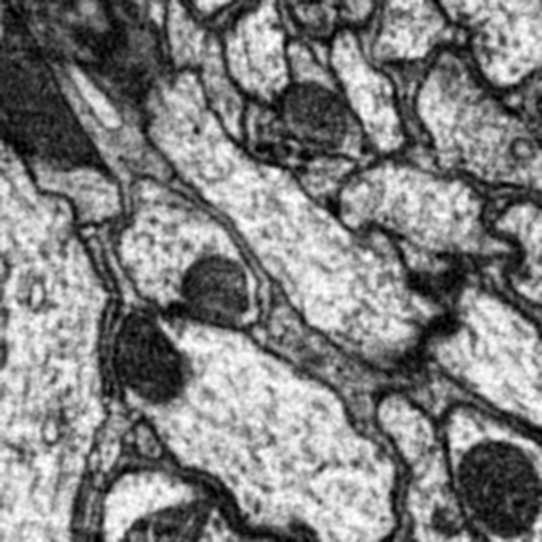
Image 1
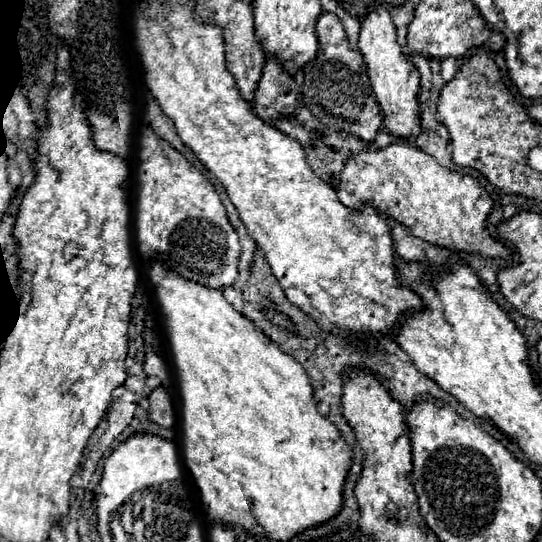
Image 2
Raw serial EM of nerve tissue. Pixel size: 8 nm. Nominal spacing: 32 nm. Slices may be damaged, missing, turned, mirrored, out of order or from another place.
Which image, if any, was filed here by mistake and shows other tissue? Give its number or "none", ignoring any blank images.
none

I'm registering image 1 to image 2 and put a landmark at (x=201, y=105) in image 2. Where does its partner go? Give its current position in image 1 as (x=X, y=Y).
(x=194, y=145)

